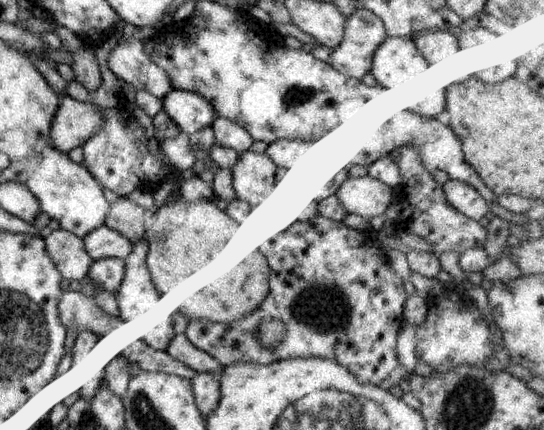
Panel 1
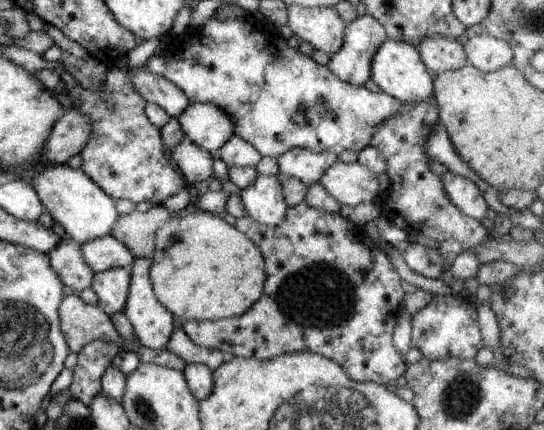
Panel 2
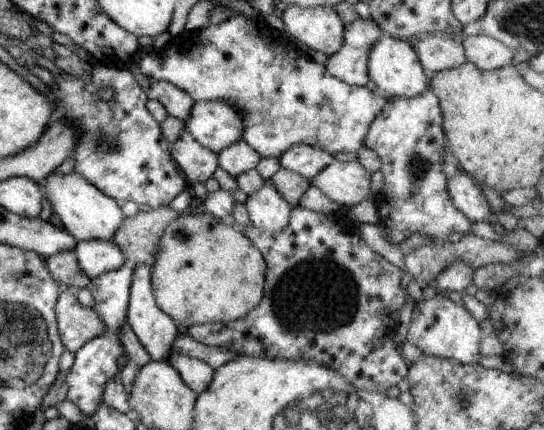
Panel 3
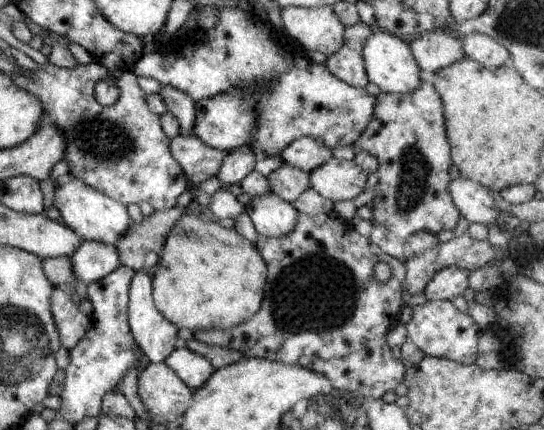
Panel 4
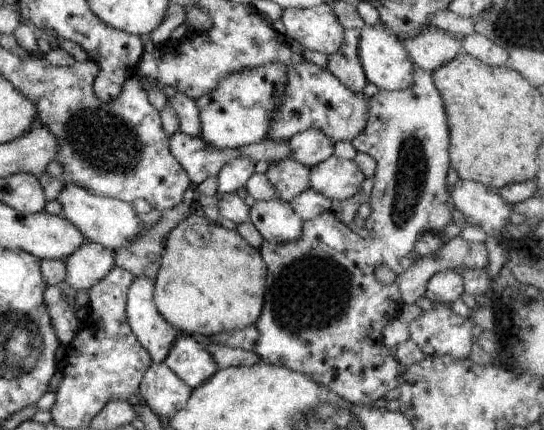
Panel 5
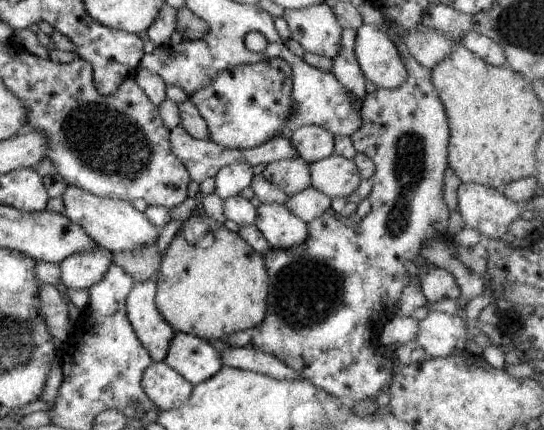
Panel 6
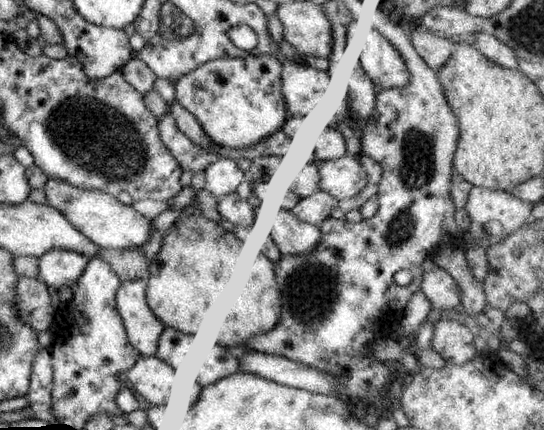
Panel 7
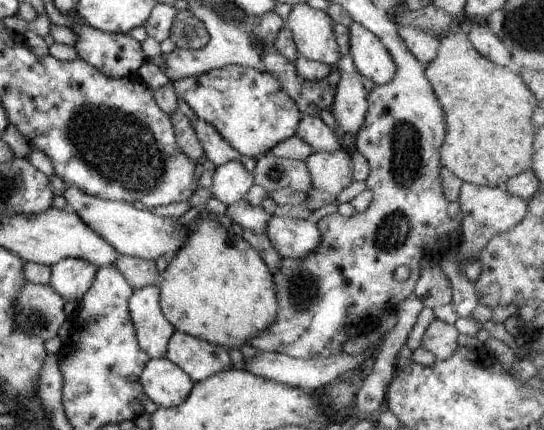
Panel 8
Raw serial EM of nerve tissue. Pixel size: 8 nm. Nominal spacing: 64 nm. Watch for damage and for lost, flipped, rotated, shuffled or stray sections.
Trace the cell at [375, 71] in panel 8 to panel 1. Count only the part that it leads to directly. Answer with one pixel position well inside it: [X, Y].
[398, 65]

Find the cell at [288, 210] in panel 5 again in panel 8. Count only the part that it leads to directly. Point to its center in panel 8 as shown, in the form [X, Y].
[292, 238]

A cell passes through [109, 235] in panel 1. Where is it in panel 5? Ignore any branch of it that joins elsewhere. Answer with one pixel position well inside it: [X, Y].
[84, 269]

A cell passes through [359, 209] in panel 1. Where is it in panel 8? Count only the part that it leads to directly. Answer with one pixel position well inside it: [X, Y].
[332, 171]

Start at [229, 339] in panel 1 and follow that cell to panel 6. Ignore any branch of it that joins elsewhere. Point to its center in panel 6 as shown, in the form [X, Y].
[328, 298]

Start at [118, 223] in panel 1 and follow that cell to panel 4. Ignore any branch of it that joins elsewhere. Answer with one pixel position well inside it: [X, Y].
[139, 250]

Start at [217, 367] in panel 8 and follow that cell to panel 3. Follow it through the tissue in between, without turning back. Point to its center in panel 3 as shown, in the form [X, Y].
[198, 375]

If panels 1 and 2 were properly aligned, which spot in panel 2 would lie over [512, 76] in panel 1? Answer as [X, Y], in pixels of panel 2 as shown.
[505, 66]

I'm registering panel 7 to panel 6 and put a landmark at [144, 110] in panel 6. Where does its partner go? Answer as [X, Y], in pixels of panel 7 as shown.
[131, 105]

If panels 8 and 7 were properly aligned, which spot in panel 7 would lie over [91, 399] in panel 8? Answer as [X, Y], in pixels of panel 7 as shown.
[81, 395]

